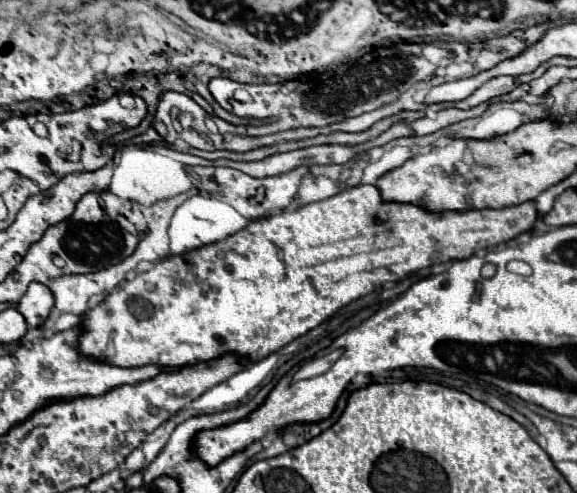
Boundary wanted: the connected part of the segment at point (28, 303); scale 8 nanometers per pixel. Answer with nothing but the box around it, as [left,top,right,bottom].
[17,282,53,328]

